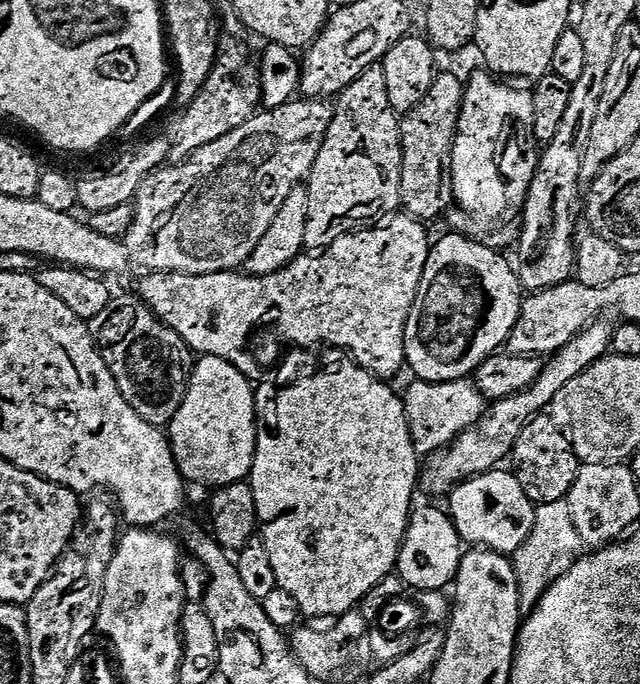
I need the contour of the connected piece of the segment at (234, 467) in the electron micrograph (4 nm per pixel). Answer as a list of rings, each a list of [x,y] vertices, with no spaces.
[[[200,356],[197,361],[193,368],[191,365],[190,375],[186,380],[188,389],[185,390],[184,397],[183,392],[179,397],[180,405],[174,408],[166,428],[168,442],[172,446],[172,457],[176,460],[180,475],[191,483],[193,480],[196,484],[223,486],[247,481],[252,469],[252,456],[256,452],[258,423],[258,400],[256,404],[256,396],[252,393],[253,381],[222,358]]]

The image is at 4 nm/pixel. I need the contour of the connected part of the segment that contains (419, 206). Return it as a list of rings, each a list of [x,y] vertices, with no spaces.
[[[444,72],[440,77],[437,75],[428,84],[417,103],[403,113],[404,121],[399,121],[400,204],[407,215],[414,216],[421,222],[434,219],[444,208],[446,155],[455,135],[457,118],[460,116],[460,102],[464,95],[466,92],[462,80],[452,72]]]

